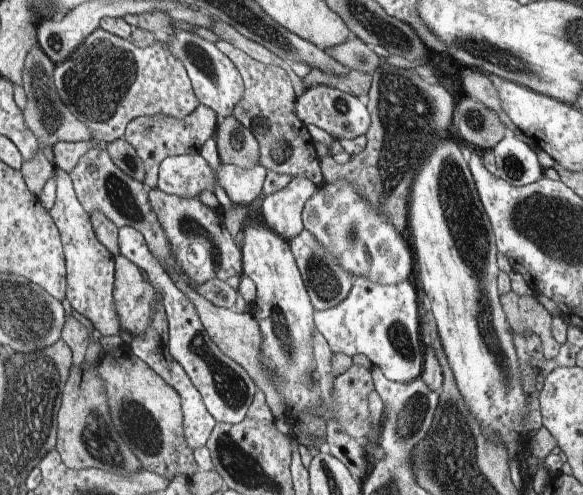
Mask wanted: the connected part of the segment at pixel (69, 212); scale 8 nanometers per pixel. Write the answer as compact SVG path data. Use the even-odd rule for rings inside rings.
M54 168L54 179L57 181L57 200L50 215L54 217L61 239L65 244L67 261L67 300L73 310L91 320L94 328L102 336L113 336L121 331L118 313L113 303L114 255L98 239L90 221L90 213L86 211L77 193L74 191L73 178L69 173Z

